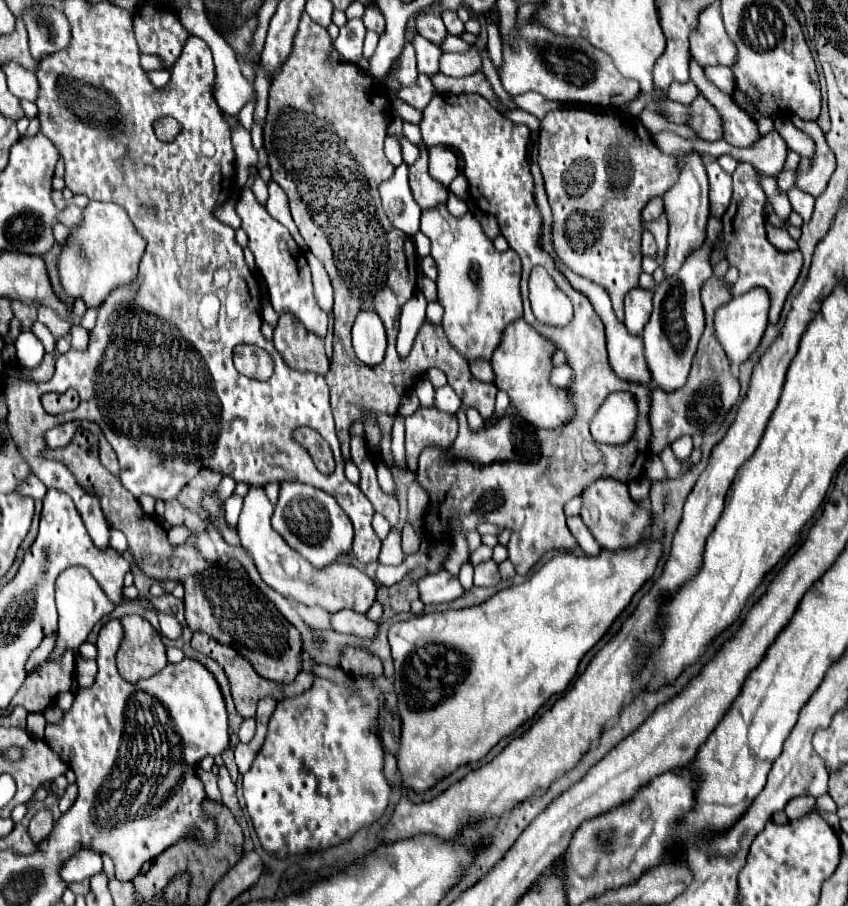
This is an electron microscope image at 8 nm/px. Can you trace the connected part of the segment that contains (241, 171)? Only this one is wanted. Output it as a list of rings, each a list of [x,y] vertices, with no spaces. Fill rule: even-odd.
[[[242,126],[232,132],[232,148],[236,154],[236,186],[242,186],[244,174],[248,174],[250,168],[258,164],[258,154],[250,142],[250,132]]]

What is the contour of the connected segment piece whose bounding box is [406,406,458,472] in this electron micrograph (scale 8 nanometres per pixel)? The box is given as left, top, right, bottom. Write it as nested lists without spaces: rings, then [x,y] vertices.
[[[418,408],[406,418],[406,464],[412,472],[418,468],[418,456],[424,448],[452,446],[458,434],[458,420],[450,414],[440,414],[436,408]]]

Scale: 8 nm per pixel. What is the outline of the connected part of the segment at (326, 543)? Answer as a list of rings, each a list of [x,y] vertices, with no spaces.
[[[284,482],[284,486],[280,486],[278,504],[272,516],[272,528],[286,540],[290,548],[302,554],[316,568],[326,568],[334,564],[338,556],[352,552],[354,530],[350,518],[340,510],[338,502],[330,494],[308,484]]]

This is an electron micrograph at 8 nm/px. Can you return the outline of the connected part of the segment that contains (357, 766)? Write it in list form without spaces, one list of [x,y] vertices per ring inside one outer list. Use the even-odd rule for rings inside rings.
[[[371,675],[354,676],[352,682],[354,682],[355,689],[350,691],[346,686],[338,686],[338,684],[330,682],[330,680],[314,678],[314,684],[312,684],[310,690],[302,692],[300,696],[280,700],[276,710],[274,710],[274,714],[272,714],[272,718],[270,718],[266,742],[258,750],[250,770],[242,776],[244,800],[246,800],[248,816],[250,816],[252,824],[254,824],[254,830],[256,830],[256,834],[260,838],[262,848],[268,854],[276,856],[276,858],[286,858],[286,856],[304,854],[304,852],[318,852],[318,850],[328,850],[332,846],[338,846],[338,844],[346,842],[350,836],[354,836],[358,830],[378,822],[384,816],[384,812],[386,812],[386,808],[390,804],[390,784],[384,778],[384,750],[382,750],[380,740],[378,740],[378,712],[384,706],[384,696],[378,690],[378,686],[374,684],[374,678]]]

